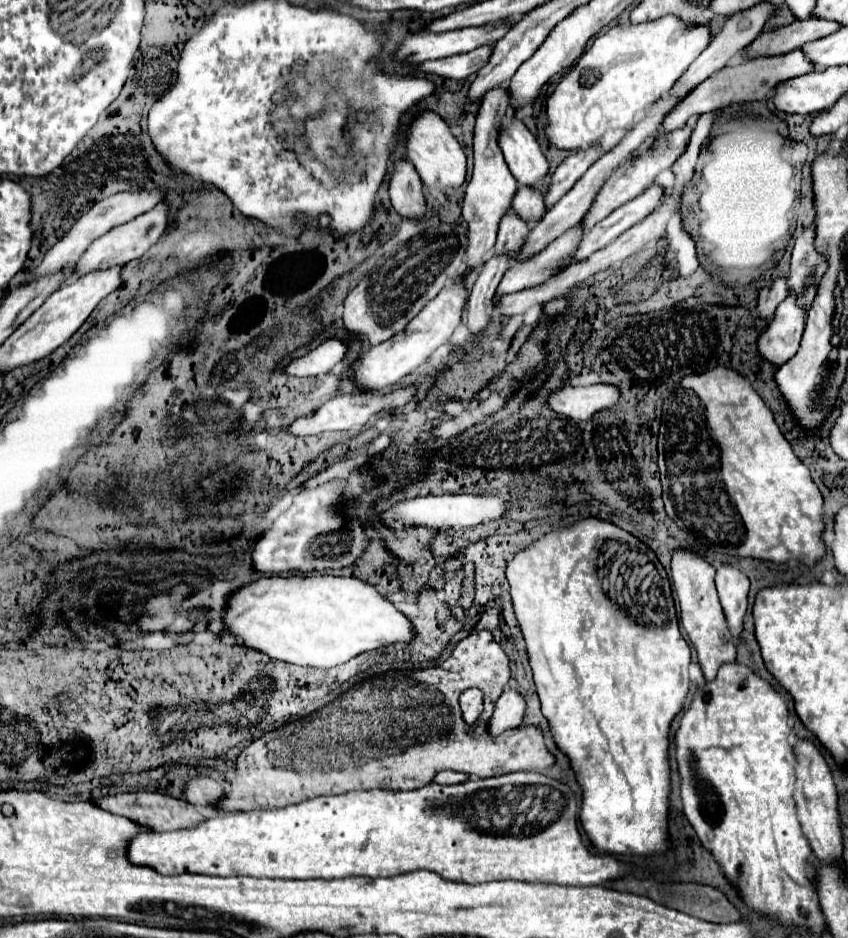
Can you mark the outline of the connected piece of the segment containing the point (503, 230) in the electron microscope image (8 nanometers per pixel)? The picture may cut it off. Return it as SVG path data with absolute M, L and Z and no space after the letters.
M509 209L499 223L495 253L505 253L505 249L509 249L509 253L517 253L517 249L521 249L521 241L525 241L527 235L527 223L513 209Z

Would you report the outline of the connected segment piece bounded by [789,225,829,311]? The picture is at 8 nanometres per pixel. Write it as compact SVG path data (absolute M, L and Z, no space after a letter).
M811 225L795 241L789 273L789 289L795 291L797 305L801 305L805 311L811 309L811 303L817 297L819 281L827 267L827 257L815 249L815 227Z

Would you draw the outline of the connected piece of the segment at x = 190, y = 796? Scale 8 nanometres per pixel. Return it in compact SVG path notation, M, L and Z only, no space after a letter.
M191 777L183 787L183 799L195 807L207 807L223 795L223 787L211 777Z

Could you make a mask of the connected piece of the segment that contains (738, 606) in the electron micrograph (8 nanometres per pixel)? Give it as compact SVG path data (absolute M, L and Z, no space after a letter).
M721 563L717 567L715 585L719 591L719 599L729 623L729 629L735 639L739 639L743 631L743 615L747 611L747 593L749 579L731 563Z

